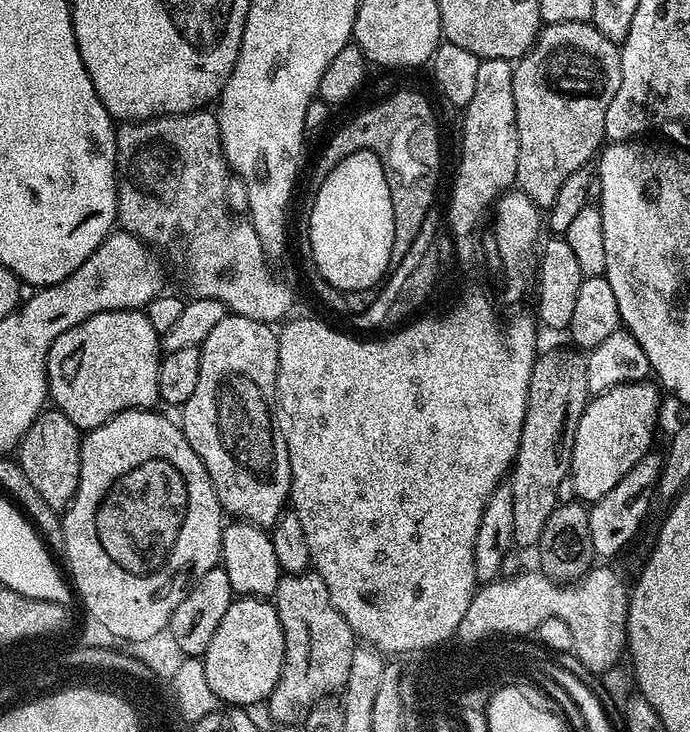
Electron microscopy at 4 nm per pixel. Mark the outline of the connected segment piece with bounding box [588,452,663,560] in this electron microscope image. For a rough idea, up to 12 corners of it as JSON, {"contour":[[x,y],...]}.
{"contour":[[649,452],[589,507],[601,559],[637,534],[662,468]]}

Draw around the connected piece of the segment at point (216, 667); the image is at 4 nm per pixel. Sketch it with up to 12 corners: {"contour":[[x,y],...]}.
{"contour":[[233,599],[202,659],[228,706],[267,701],[284,665],[274,604]]}

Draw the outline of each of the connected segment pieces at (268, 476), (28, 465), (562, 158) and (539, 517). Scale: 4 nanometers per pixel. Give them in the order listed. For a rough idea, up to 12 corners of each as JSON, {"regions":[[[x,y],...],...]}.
{"regions":[[[226,314],[182,427],[229,517],[292,494],[273,325]],[[45,410],[18,445],[18,462],[46,506],[78,490],[81,429]],[[589,21],[515,61],[515,187],[547,210],[622,82]],[[575,347],[541,351],[516,462],[512,543],[539,545],[590,399]]]}

